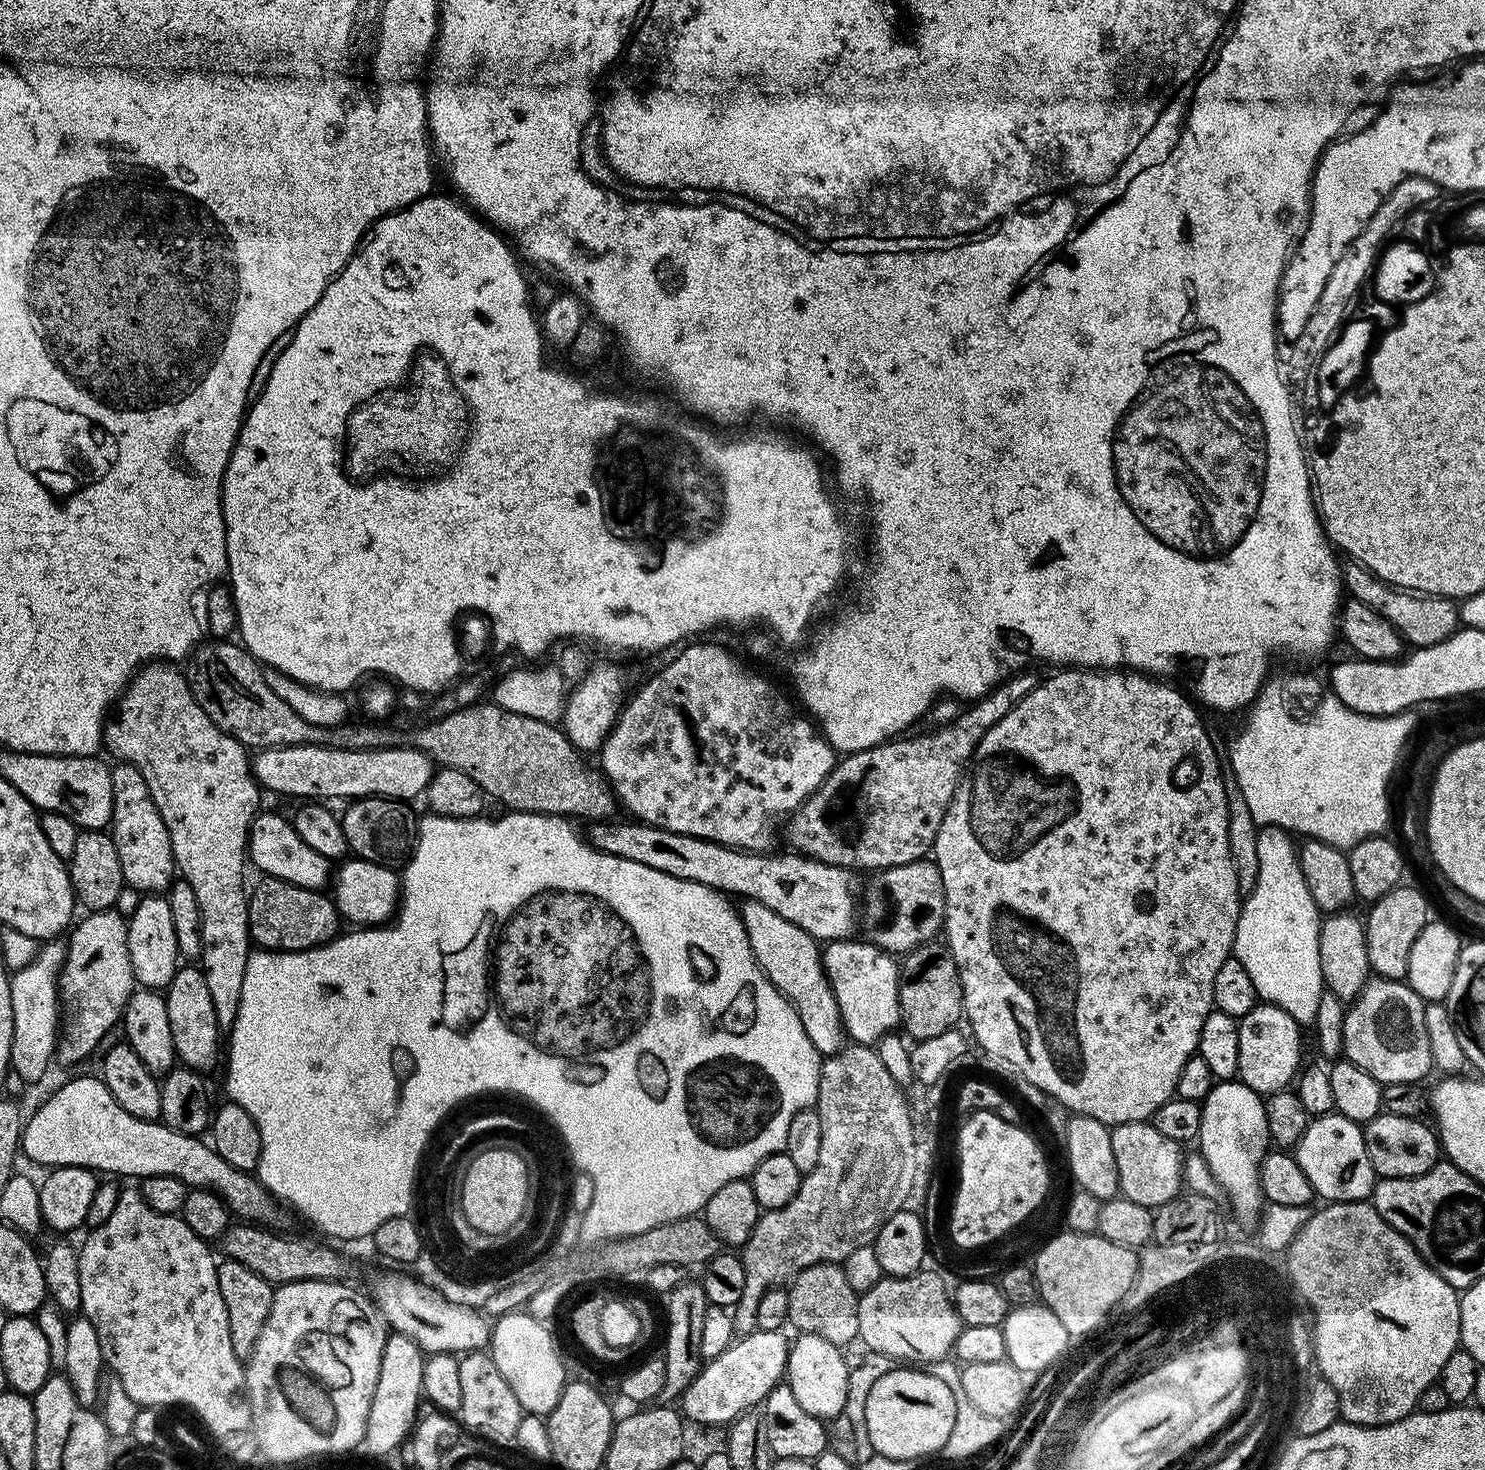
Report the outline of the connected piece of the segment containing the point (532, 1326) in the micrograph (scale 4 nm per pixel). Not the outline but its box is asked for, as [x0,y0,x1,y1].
[490,1310,566,1417]

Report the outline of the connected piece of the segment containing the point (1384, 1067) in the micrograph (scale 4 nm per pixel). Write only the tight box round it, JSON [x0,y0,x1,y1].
[1343,979,1433,1085]

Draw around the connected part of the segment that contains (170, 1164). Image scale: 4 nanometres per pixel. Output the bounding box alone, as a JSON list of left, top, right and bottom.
[20,1075,277,1222]

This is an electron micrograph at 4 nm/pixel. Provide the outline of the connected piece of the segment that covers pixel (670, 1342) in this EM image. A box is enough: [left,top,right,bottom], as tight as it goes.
[652,1280,708,1407]

